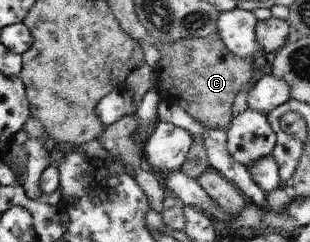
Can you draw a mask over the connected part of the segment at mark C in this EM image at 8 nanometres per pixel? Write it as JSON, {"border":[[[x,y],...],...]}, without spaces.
{"border":[[[217,32],[205,37],[190,37],[171,43],[152,40],[152,44],[156,45],[161,54],[154,67],[155,88],[159,98],[179,106],[209,129],[221,129],[226,132],[232,118],[232,102],[238,90],[252,78],[254,58],[244,58],[233,53]]]}

